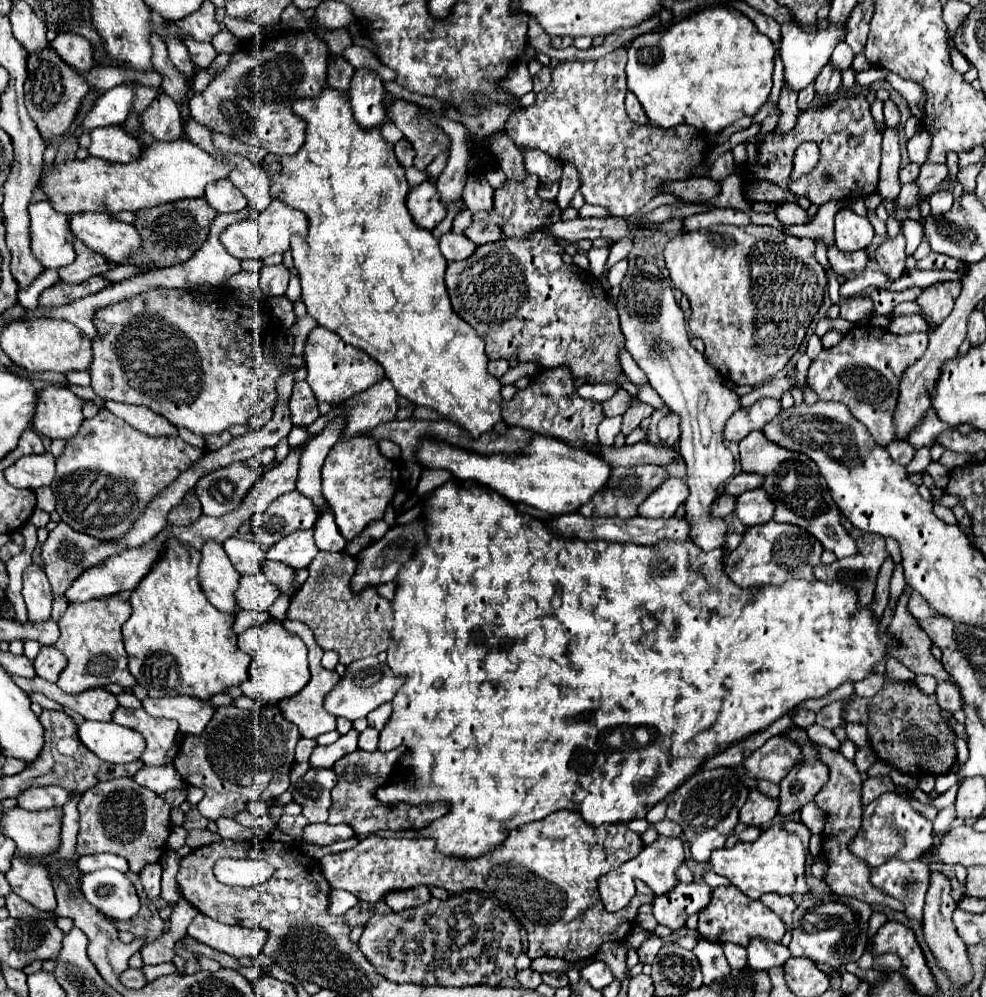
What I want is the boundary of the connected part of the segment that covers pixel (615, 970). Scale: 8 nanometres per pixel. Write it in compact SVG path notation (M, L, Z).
M606 943L602 949L594 955L594 959L604 961L612 975L618 981L624 981L628 977L628 967L626 967L626 945L624 943Z

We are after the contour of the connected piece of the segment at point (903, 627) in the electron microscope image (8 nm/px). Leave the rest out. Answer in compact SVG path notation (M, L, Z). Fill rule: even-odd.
M904 591L902 597L900 597L900 603L896 607L894 619L892 619L890 627L888 627L890 633L900 641L900 647L892 649L890 657L900 659L916 675L930 673L938 681L950 679L946 669L942 667L942 663L936 661L932 651L930 651L932 649L932 641L920 629L920 625L914 621L914 617L910 615L906 605L908 605L908 593Z

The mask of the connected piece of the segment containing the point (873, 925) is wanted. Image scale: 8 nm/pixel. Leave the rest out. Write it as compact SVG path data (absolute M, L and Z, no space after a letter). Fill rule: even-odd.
M874 911L869 919L869 933L868 933L868 939L871 939L878 929L887 921L887 917L885 914L881 912Z

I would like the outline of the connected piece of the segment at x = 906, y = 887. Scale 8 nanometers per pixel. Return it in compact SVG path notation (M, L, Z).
M886 861L880 867L870 869L870 883L886 895L902 901L906 917L922 921L924 895L928 889L930 869L922 861Z

